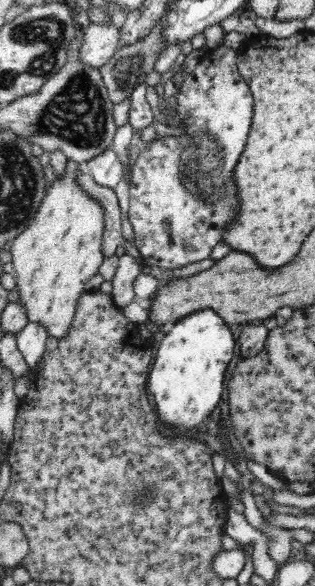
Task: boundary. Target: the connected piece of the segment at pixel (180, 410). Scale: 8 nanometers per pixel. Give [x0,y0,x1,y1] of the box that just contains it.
[148,308,236,435]

